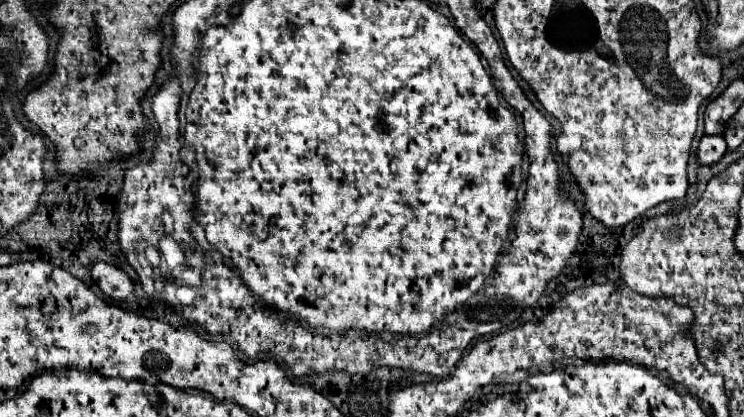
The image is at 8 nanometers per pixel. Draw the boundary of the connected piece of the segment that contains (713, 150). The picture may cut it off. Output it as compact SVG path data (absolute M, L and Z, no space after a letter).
M705 135L699 143L697 157L703 165L713 165L725 155L725 151L727 151L727 143L723 141L721 135Z

